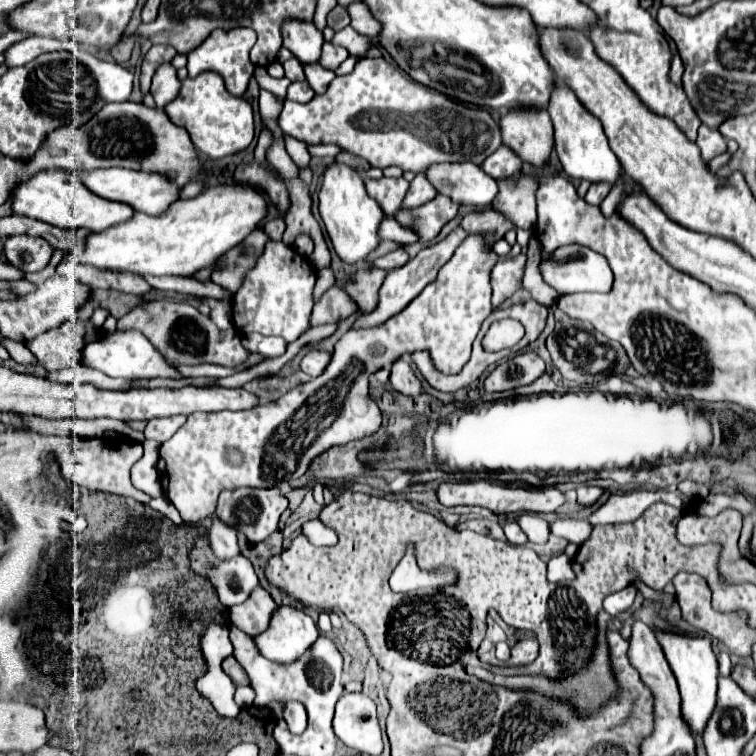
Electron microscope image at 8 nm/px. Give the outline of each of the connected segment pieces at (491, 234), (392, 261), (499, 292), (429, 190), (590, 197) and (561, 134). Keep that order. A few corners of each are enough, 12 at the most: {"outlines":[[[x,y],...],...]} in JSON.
{"outlines":[[[493,208],[467,214],[463,226],[469,234],[485,234],[493,244],[513,224]],[[403,248],[377,258],[373,266],[383,270],[401,268],[409,254]],[[527,254],[497,262],[491,272],[492,306],[521,286]],[[425,174],[409,184],[401,208],[419,208],[437,196]],[[591,184],[585,200],[599,206],[611,184]],[[555,80],[547,112],[571,178],[615,184],[601,122]]]}

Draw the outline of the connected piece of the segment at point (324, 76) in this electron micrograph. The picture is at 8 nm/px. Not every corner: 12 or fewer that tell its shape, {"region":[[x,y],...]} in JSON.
{"region":[[303,64],[315,94],[323,94],[335,74],[321,64]]}

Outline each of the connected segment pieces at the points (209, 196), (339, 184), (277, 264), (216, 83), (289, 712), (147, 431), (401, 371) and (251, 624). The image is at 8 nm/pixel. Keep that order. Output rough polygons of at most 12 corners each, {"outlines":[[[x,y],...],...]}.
{"outlines":[[[249,184],[91,234],[97,268],[193,276],[267,216]],[[355,168],[323,172],[319,214],[337,256],[379,246],[383,210]],[[283,242],[233,294],[239,334],[297,340],[317,272]],[[217,72],[185,78],[165,106],[211,160],[253,140],[251,104]],[[285,702],[283,720],[293,734],[307,728],[305,706]],[[185,416],[153,418],[143,433],[161,444],[183,424]],[[403,356],[391,368],[391,384],[403,396],[419,396],[421,384]],[[263,586],[229,618],[249,636],[269,626],[277,604]]]}

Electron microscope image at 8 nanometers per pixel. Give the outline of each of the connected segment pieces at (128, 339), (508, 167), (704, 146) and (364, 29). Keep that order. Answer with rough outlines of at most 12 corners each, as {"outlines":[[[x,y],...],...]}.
{"outlines":[[[115,330],[83,352],[113,378],[179,378],[137,330]],[[501,146],[481,166],[491,178],[513,176],[523,160]],[[705,124],[697,146],[703,160],[725,152],[725,138]],[[361,2],[349,4],[351,28],[375,38],[381,24]]]}

